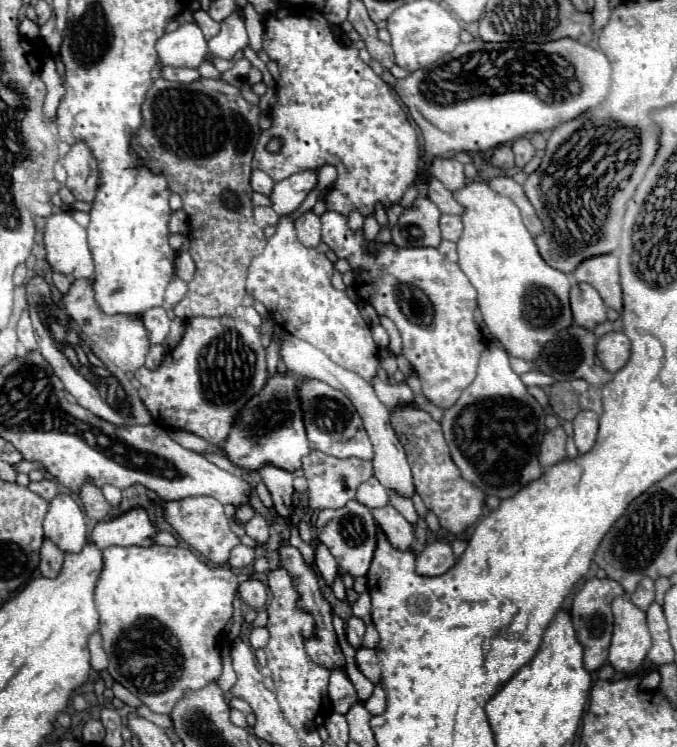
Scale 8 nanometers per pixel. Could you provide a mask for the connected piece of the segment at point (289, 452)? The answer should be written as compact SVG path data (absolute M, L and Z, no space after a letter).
M276 374L268 380L258 396L254 396L240 412L228 440L222 444L224 454L234 460L236 466L244 470L258 470L264 464L274 464L288 472L300 468L302 458L310 452L310 444L306 438L300 398L296 394L302 378L294 374Z

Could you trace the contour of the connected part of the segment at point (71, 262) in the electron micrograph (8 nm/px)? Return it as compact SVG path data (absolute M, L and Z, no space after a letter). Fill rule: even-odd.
M56 212L46 220L44 248L52 270L74 278L92 278L94 262L86 244L86 228L70 214Z

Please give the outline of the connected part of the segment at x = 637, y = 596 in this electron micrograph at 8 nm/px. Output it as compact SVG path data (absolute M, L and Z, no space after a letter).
M644 578L638 586L638 590L630 596L630 600L640 608L648 610L648 606L654 602L654 582L650 578Z

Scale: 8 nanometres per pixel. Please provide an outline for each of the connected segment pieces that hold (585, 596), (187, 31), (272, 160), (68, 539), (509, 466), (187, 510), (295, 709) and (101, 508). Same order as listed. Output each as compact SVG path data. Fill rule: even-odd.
M590 578L572 602L570 614L574 620L576 636L578 636L580 644L584 646L584 668L588 672L596 672L608 660L608 648L610 648L610 640L612 640L612 608L610 608L610 604L616 596L624 596L624 594L626 594L624 588L616 580Z
M182 24L174 32L164 34L156 44L164 66L198 68L208 54L206 38L198 24Z
M304 4L304 6L288 6L288 8L278 8L270 18L266 18L264 22L264 52L270 56L270 60L274 60L280 68L280 80L276 84L276 92L278 92L278 102L276 106L272 108L272 126L268 130L262 132L260 140L258 140L258 146L254 150L254 160L252 160L252 168L254 170L264 170L274 182L280 182L288 176L292 176L294 172L300 172L300 170L320 170L324 164L332 164L336 166L338 170L338 178L336 182L332 184L332 188L328 188L326 196L324 196L324 202L326 202L326 210L334 210L334 212L340 212L340 214L348 216L352 210L358 210L363 216L374 214L376 204L382 204L384 208L392 206L392 204L400 204L404 192L414 184L416 180L416 174L418 174L418 160L420 160L420 148L418 148L418 134L416 130L412 128L412 124L408 122L408 116L406 112L402 110L402 106L396 102L394 94L392 94L392 88L380 78L374 74L374 70L364 64L358 56L358 50L350 48L350 46L342 46L336 42L326 18L314 10L312 6ZM272 138L278 138L282 142L280 146L280 152L276 154L270 154L266 150L266 144L272 140Z
M58 494L50 502L44 520L44 534L56 542L62 552L80 552L86 544L86 518L76 500L68 494Z
M488 344L480 356L474 382L458 402L444 410L442 432L462 478L480 488L486 496L512 498L528 482L542 476L538 462L540 440L546 434L546 412L528 394L520 376L510 368L510 356L500 344Z
M190 496L176 502L164 502L164 518L186 544L198 550L212 564L226 564L230 550L240 544L240 538L230 530L224 506L212 496Z
M276 568L268 572L268 588L270 588L270 604L268 604L268 630L270 630L270 642L263 648L265 652L265 662L261 663L256 658L258 670L267 662L268 668L272 670L272 680L276 686L276 698L280 704L280 710L286 718L286 722L296 730L314 730L320 728L326 718L332 714L332 704L328 698L328 678L330 670L324 666L314 664L306 650L304 650L304 640L312 638L314 634L314 620L308 612L300 610L296 606L298 592L292 586L292 578L284 568Z
M86 482L86 484L82 486L82 490L80 490L80 500L82 500L82 504L84 504L86 514L88 514L94 522L102 522L102 520L108 516L110 508L112 508L112 506L106 502L106 498L102 496L100 488L92 486L90 482Z

